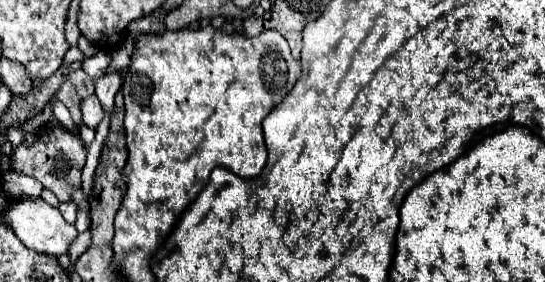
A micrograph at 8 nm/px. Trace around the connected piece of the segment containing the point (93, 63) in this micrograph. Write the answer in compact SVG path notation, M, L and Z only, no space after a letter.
M101 50L93 57L86 58L82 63L82 69L90 75L92 80L96 81L104 74L111 60L111 53Z

